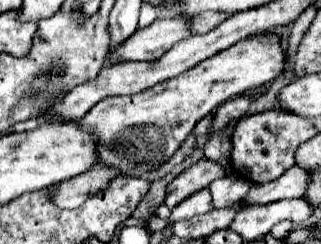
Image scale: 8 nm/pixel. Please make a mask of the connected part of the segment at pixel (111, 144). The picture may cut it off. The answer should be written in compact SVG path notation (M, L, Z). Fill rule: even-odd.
M256 34L214 54L176 78L158 82L146 92L134 96L108 96L106 100L100 100L80 120L80 126L100 136L100 164L116 166L126 176L146 178L148 172L156 170L180 148L196 122L208 116L216 106L244 90L272 84L282 76L286 54L280 34Z

